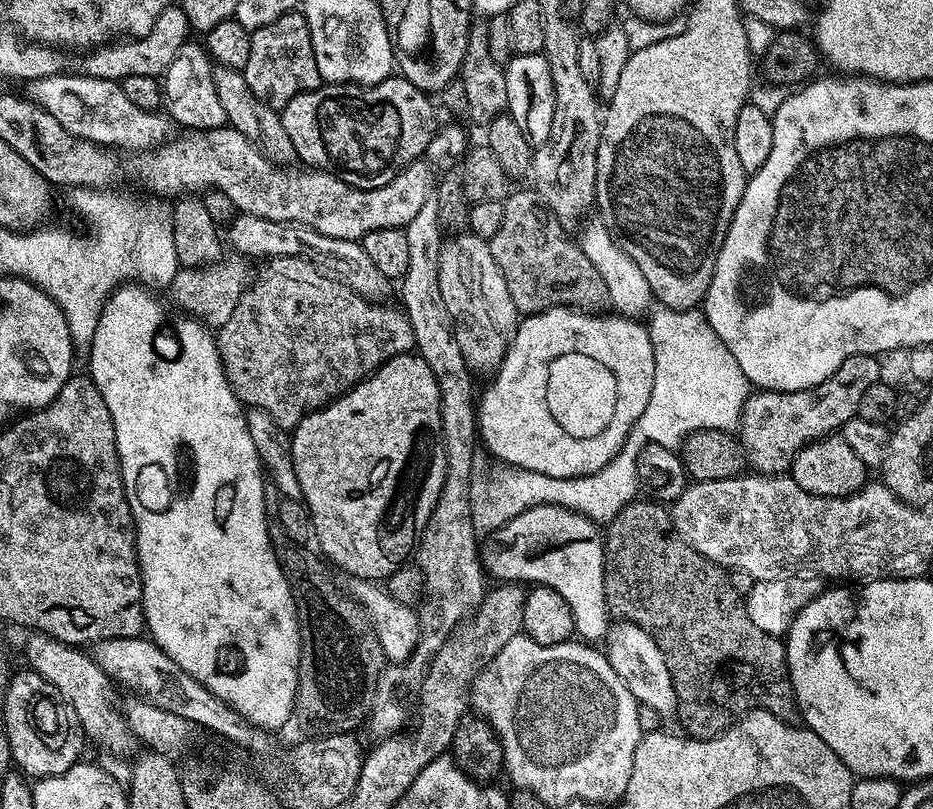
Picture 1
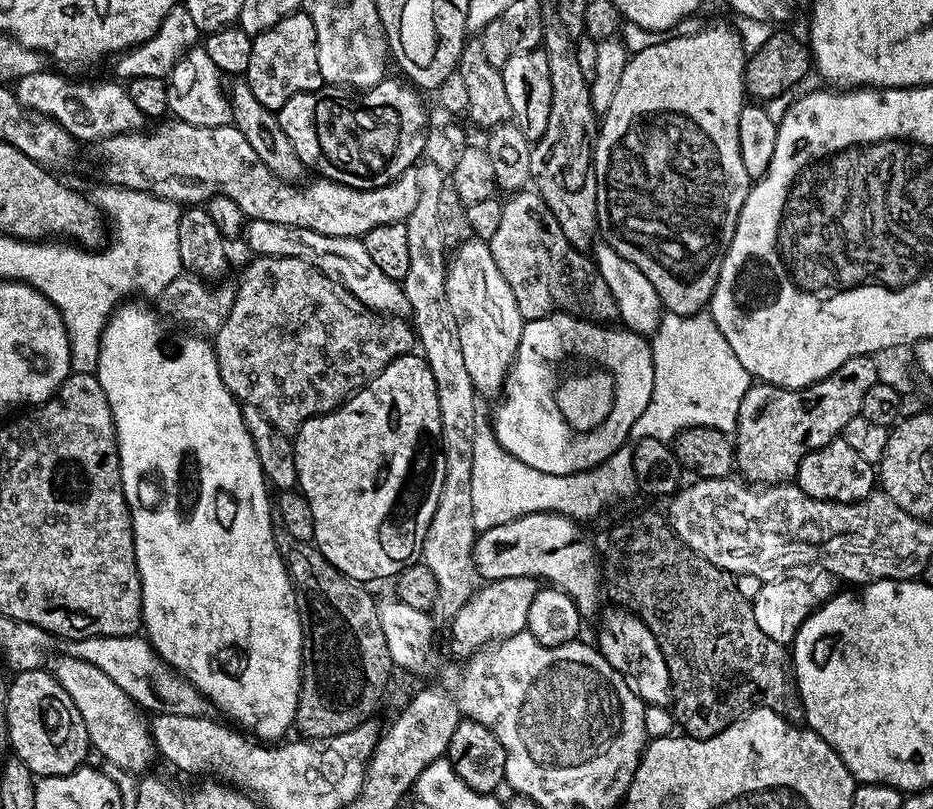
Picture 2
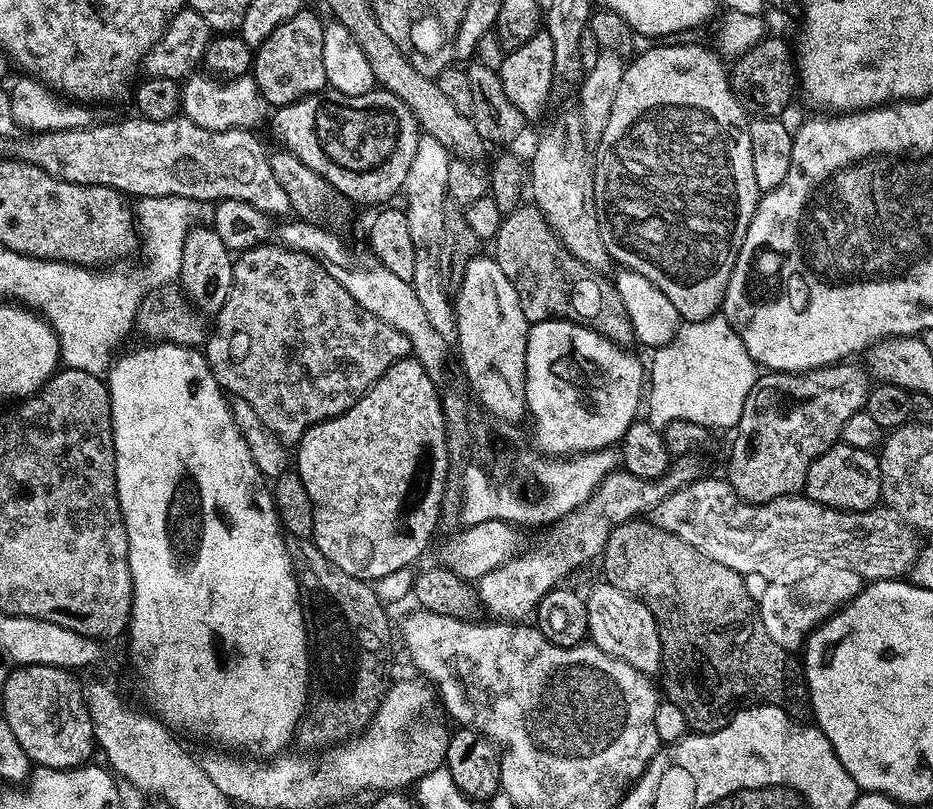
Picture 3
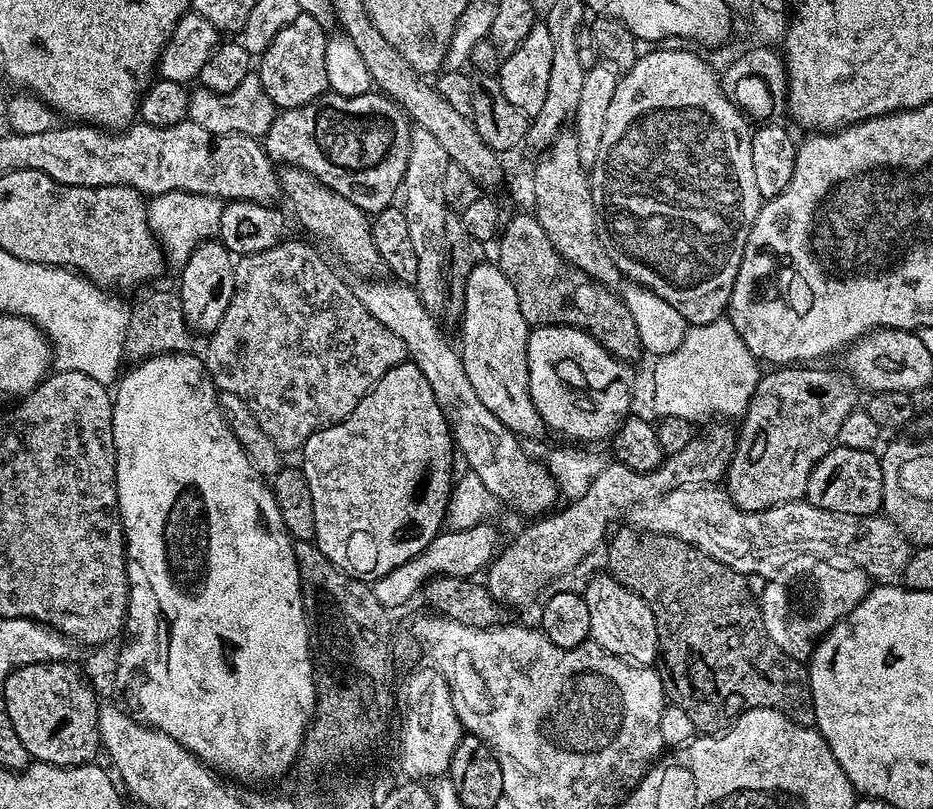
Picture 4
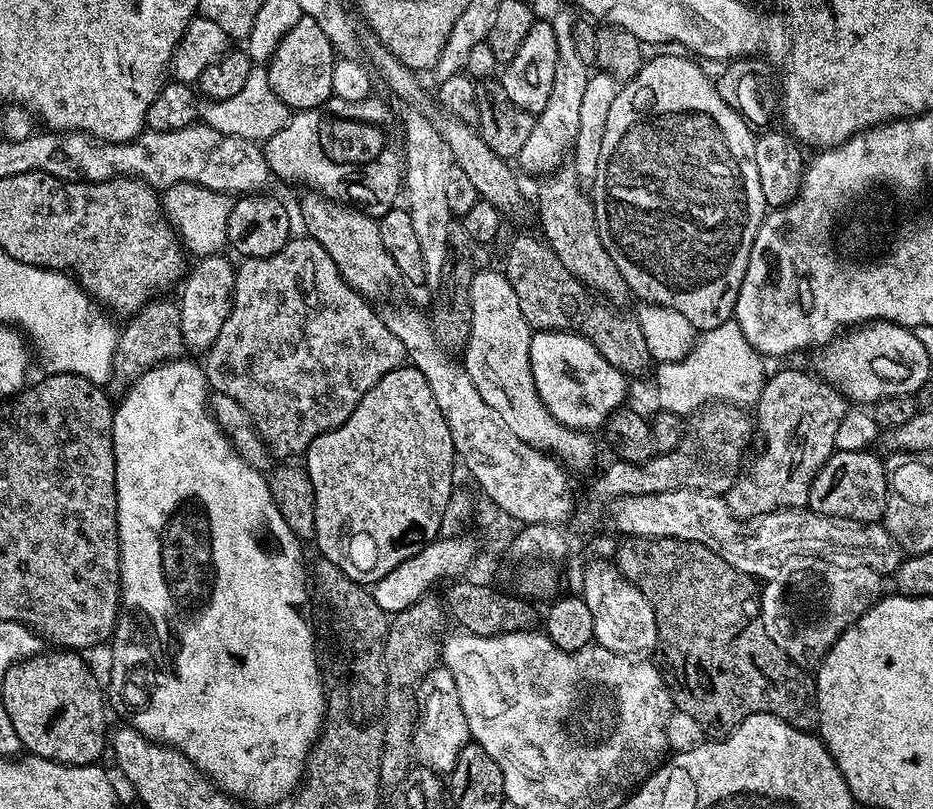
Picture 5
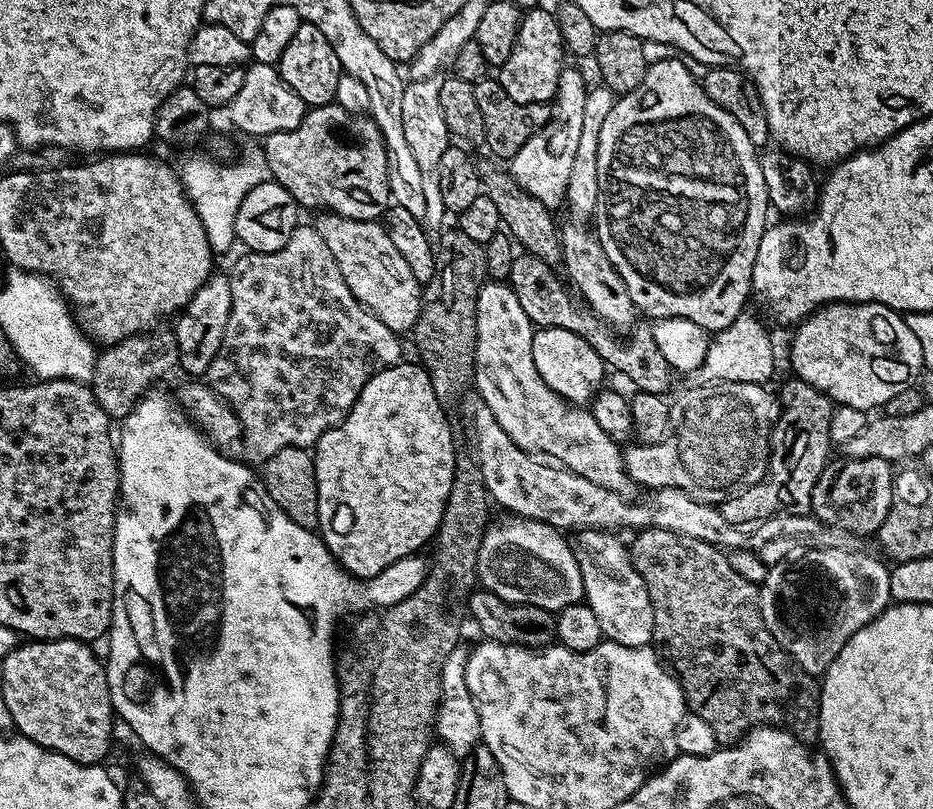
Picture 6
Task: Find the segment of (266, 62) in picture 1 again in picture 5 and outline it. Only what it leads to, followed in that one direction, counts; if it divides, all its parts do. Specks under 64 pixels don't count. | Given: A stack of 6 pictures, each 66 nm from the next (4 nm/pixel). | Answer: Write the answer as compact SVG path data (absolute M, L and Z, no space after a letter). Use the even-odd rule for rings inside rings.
M304 15L298 18L298 23L286 34L286 38L278 42L278 50L274 50L266 65L268 81L290 110L322 108L325 102L333 99L334 66L337 59L338 53L330 38L326 38L322 26L318 26L314 18Z

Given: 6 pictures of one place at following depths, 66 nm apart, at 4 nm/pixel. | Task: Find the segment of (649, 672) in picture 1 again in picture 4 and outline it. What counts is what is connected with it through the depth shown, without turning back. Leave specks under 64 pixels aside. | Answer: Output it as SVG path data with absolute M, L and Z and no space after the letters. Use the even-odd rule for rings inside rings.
M610 574L596 576L588 584L588 589L583 589L582 595L586 606L590 610L590 630L591 639L600 648L605 648L607 652L612 652L615 656L621 657L633 664L641 666L652 666L657 663L660 643L656 633L656 623L654 614L650 606L637 592L632 591L627 584L619 584Z

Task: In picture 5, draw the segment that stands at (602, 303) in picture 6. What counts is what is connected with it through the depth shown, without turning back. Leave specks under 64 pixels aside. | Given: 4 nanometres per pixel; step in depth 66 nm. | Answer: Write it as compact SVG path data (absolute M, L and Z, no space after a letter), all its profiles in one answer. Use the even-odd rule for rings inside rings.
M557 175L541 183L545 183L540 188L540 228L544 231L543 239L552 247L554 254L558 254L558 262L562 262L562 266L566 266L566 270L570 270L570 274L574 274L574 278L578 278L585 288L599 294L613 306L624 306L620 304L630 300L626 278L622 278L622 270L618 270L614 258L606 246L602 246L589 193L581 188L575 175L567 175Z

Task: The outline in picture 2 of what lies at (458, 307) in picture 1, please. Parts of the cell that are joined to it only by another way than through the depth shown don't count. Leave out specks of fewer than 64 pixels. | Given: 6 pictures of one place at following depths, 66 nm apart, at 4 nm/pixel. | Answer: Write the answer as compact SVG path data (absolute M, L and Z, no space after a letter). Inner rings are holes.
M473 238L453 252L456 253L453 256L451 253L446 274L446 302L450 302L450 314L454 314L458 326L462 358L477 393L492 396L496 392L497 395L512 369L512 360L518 352L518 342L526 322L485 241Z

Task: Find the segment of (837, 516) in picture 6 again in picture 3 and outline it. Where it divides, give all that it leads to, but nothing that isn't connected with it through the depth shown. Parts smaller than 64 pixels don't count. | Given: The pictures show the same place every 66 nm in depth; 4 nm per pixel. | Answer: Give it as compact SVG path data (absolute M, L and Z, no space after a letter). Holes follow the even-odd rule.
M837 442L812 463L802 492L808 499L827 508L837 508L843 512L865 512L881 503L881 486L879 455L872 450L858 450L849 444Z

